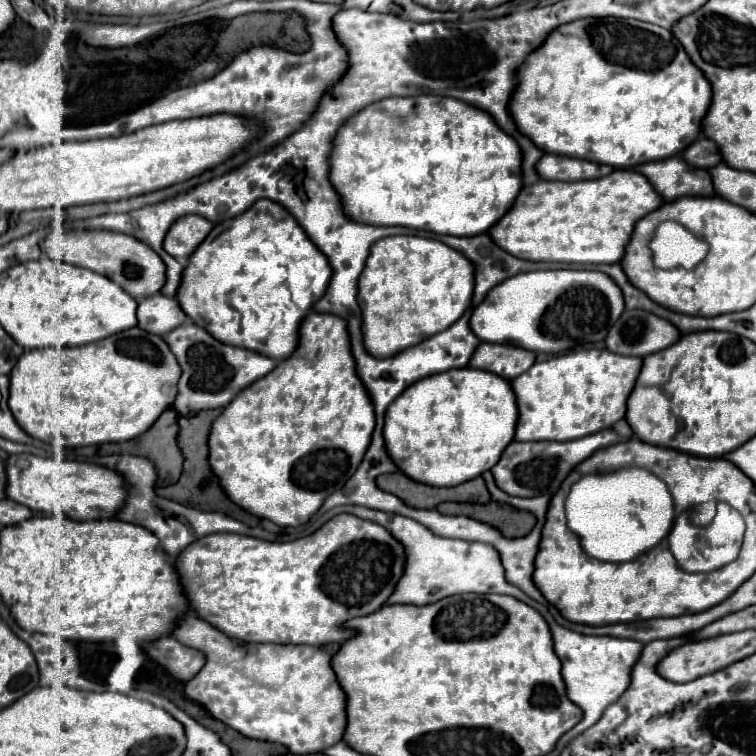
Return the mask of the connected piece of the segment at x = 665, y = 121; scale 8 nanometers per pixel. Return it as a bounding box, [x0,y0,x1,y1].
[508,18,712,168]

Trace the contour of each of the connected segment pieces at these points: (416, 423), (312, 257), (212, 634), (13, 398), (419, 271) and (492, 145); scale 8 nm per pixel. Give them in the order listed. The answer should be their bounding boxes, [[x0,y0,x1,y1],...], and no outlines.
[[382,368,516,486],[176,200,332,360],[172,612,346,754],[8,326,180,446],[358,236,474,358],[332,96,522,236]]

